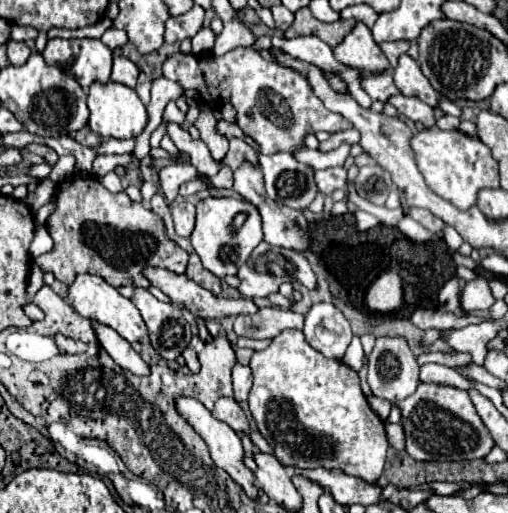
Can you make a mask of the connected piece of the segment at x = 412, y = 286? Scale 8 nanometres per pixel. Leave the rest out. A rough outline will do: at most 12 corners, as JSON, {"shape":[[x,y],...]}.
{"shape":[[351,213],[311,223],[311,251],[349,303],[385,269],[409,307],[435,309],[457,269],[443,239],[359,231]]}

